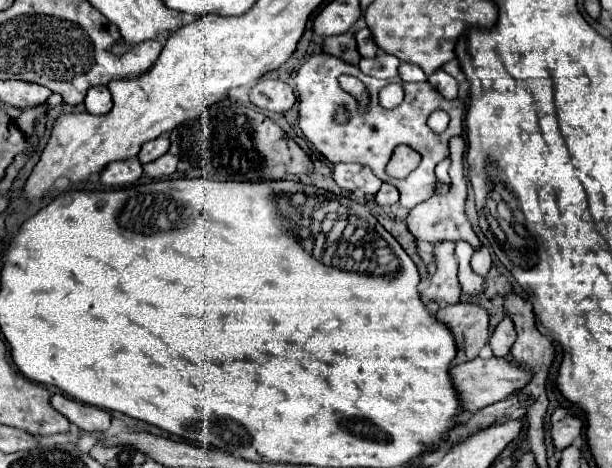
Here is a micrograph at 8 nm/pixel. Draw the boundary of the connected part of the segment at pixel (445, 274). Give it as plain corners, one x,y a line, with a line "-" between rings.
441,241
433,247
437,263
435,263
435,273
431,277
431,285
425,291
425,295
431,301
445,305
459,303
461,297
461,285
457,281
457,261
453,249
455,249
453,241

